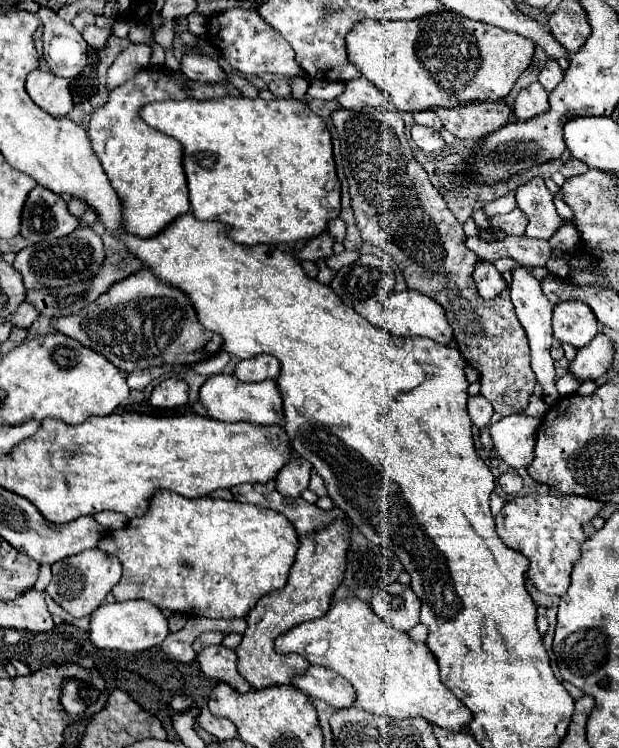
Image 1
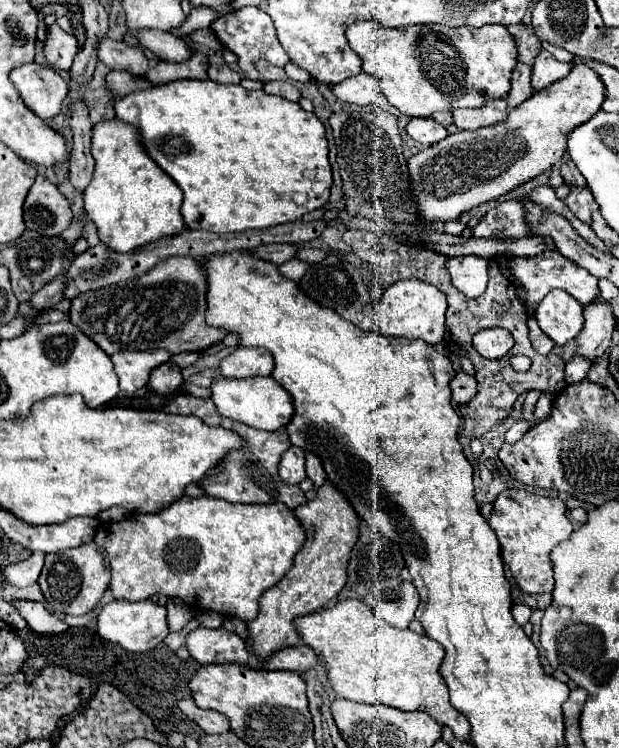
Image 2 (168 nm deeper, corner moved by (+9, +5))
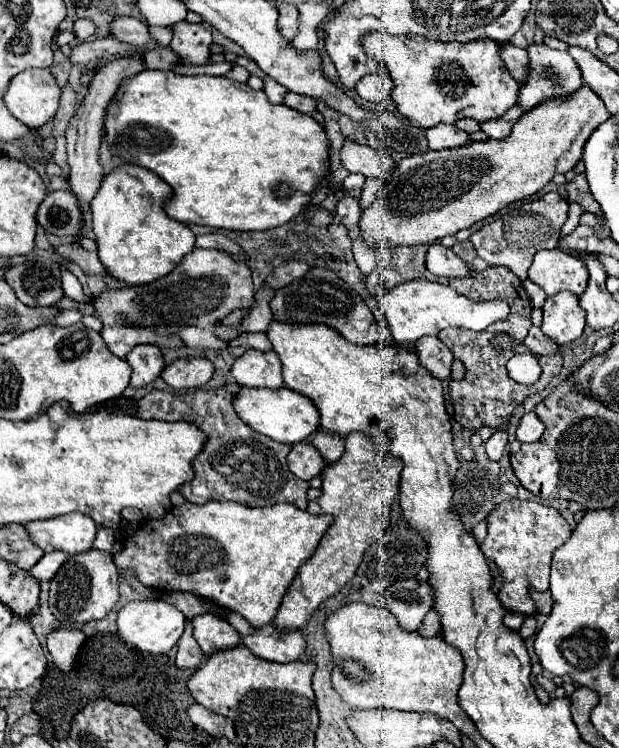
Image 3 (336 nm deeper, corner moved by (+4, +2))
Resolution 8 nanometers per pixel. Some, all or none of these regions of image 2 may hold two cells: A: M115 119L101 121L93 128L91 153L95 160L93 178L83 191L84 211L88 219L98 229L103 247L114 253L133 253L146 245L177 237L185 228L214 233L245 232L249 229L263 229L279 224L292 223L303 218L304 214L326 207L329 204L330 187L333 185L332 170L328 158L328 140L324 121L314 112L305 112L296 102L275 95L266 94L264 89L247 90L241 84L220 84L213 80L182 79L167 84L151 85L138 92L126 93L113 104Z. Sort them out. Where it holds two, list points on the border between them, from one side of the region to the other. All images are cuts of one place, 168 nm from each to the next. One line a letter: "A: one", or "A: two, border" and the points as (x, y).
A: two, border (115, 119), (133, 125), (138, 130), (138, 143), (182, 192), (179, 211), (186, 227)

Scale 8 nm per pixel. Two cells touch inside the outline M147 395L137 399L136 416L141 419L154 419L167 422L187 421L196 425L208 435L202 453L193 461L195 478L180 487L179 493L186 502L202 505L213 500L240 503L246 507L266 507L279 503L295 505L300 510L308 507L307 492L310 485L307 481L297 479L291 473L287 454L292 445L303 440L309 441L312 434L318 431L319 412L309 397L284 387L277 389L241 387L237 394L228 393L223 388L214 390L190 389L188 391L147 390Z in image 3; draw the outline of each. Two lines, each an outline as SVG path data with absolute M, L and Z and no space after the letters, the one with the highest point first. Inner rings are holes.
M243 386L235 394L233 409L240 420L251 426L255 432L269 437L275 442L288 443L291 446L303 440L309 441L309 438L318 431L319 427L319 412L313 401L310 401L309 397L297 393L297 391L292 391L287 386L277 389Z
M223 388L214 390L190 389L188 391L147 390L147 395L137 399L136 416L167 422L187 421L208 435L202 453L193 461L195 478L180 487L179 493L186 502L202 505L213 500L240 503L246 507L266 507L279 503L295 505L300 510L308 507L307 481L291 473L287 454L292 446L278 443L260 435L240 420L233 409L235 395Z

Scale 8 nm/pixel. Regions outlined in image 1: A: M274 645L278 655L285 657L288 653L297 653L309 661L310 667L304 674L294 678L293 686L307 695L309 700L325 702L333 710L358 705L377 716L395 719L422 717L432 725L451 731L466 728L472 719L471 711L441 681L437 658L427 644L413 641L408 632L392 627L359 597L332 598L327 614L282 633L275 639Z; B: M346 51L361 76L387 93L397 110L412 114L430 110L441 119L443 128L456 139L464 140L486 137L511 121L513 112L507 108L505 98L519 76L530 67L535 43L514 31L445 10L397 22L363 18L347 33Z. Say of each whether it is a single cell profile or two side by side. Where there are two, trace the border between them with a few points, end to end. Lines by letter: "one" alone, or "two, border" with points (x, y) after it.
A: two, border (310, 666), (325, 666), (342, 676), (354, 689), (356, 704)
B: two, border (504, 101), (501, 99), (482, 100), (448, 107), (433, 105), (430, 109)

